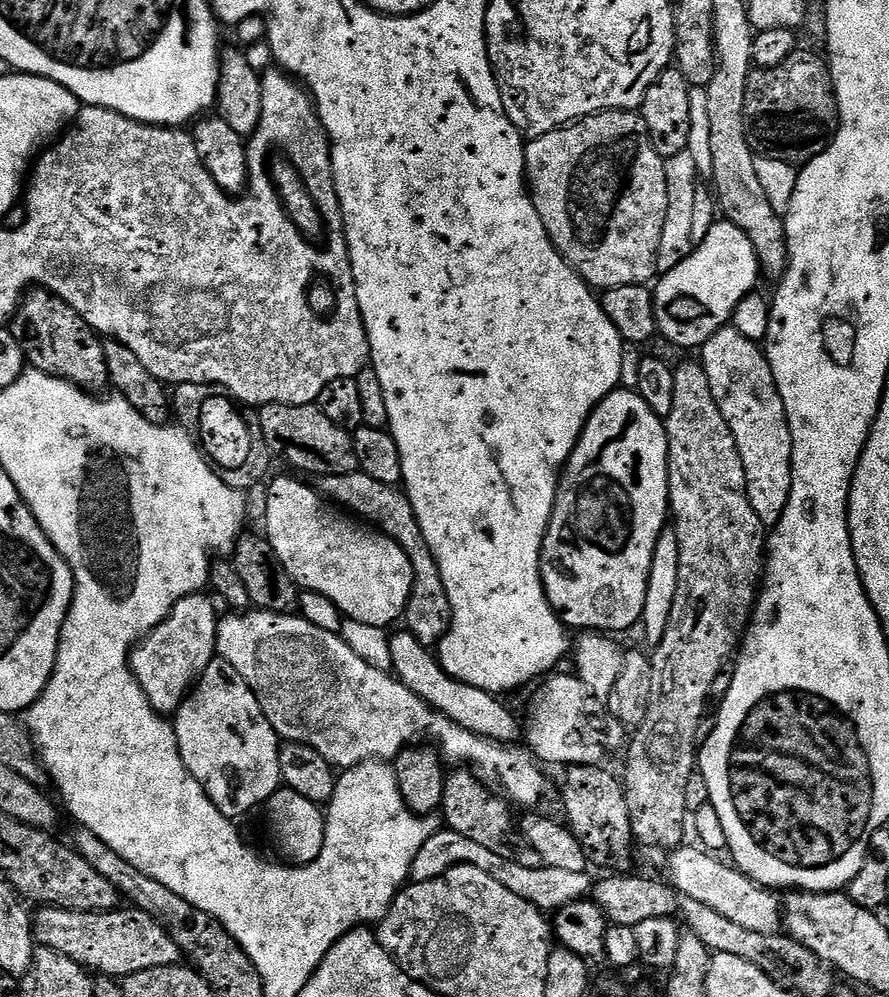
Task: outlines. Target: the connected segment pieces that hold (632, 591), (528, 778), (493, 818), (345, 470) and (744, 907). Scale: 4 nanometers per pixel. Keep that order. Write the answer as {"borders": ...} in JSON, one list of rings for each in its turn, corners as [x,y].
{"borders":[[[[617,390],[592,411],[592,417],[564,466],[556,505],[540,551],[544,593],[569,629],[616,634],[641,623],[654,550],[670,520],[668,503],[668,429],[639,391]]],[[[249,610],[243,614],[228,614],[228,617],[223,617],[223,619],[220,620],[218,634],[216,635],[216,650],[219,659],[230,662],[230,666],[234,666],[234,670],[238,670],[238,674],[242,674],[242,678],[246,678],[246,682],[250,686],[250,690],[254,690],[254,694],[258,698],[258,702],[262,706],[262,710],[266,714],[266,718],[270,722],[270,726],[274,726],[276,735],[280,737],[281,741],[305,744],[314,750],[318,750],[318,754],[322,754],[322,758],[327,764],[331,764],[333,769],[343,770],[346,768],[353,768],[359,764],[366,763],[368,760],[392,762],[395,761],[396,757],[404,751],[406,746],[415,745],[417,741],[436,742],[432,740],[440,740],[440,744],[438,743],[438,751],[441,757],[443,757],[449,765],[452,763],[452,766],[471,766],[473,769],[478,770],[479,775],[483,777],[489,785],[498,786],[499,791],[503,793],[509,801],[515,802],[517,805],[519,805],[518,803],[536,804],[544,796],[543,771],[545,771],[545,769],[542,767],[540,760],[536,759],[527,747],[509,746],[507,744],[496,743],[491,739],[472,733],[470,729],[464,727],[463,724],[457,724],[456,721],[449,718],[449,716],[445,716],[443,712],[436,711],[432,705],[427,704],[427,702],[418,694],[414,694],[410,690],[406,690],[406,686],[401,682],[401,680],[397,680],[395,675],[378,670],[374,666],[370,666],[370,662],[366,662],[362,658],[358,658],[358,654],[354,654],[354,650],[350,650],[350,646],[346,643],[343,636],[331,632],[330,630],[322,630],[318,626],[314,626],[311,622],[304,619],[304,617],[299,614],[265,612],[263,610]]],[[[452,770],[447,773],[439,811],[444,812],[444,820],[448,823],[445,825],[451,831],[463,834],[473,842],[486,846],[486,850],[494,850],[494,854],[502,854],[502,858],[510,862],[518,862],[518,866],[545,867],[542,854],[538,854],[538,850],[530,846],[518,820],[512,817],[511,807],[513,808],[513,805],[499,791],[481,782],[475,771]]],[[[265,404],[259,409],[259,413],[262,434],[266,434],[269,448],[277,457],[285,456],[297,468],[297,473],[309,472],[313,478],[319,478],[350,474],[359,469],[353,433],[338,426],[338,422],[332,422],[316,404]]],[[[681,846],[671,853],[668,860],[668,872],[672,887],[677,888],[688,898],[703,902],[713,910],[718,910],[730,922],[754,930],[758,934],[777,935],[782,928],[782,900],[773,889],[763,888],[755,880],[731,863],[723,864],[719,855],[706,852],[699,846]]]]}

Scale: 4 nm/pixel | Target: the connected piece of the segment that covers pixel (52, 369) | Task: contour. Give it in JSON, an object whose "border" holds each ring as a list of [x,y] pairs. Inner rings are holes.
{"border":[[[47,290],[29,291],[23,297],[16,315],[10,321],[10,331],[12,337],[22,346],[25,361],[35,371],[68,380],[71,384],[76,384],[85,390],[100,390],[96,388],[109,387],[109,373],[106,356],[103,353],[104,340],[84,321],[82,314],[78,314],[78,310],[74,310],[53,292]]]}

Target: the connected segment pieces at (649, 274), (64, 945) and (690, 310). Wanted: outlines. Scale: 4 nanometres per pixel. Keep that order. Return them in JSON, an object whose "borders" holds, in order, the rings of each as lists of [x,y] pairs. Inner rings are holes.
{"borders":[[[[639,111],[627,112],[597,112],[594,116],[586,116],[563,128],[555,128],[544,136],[529,139],[524,152],[526,179],[530,185],[532,200],[536,203],[540,217],[548,228],[552,241],[556,243],[557,250],[562,253],[569,264],[575,266],[585,283],[596,290],[607,290],[618,286],[631,284],[647,285],[657,279],[656,263],[659,262],[659,246],[662,242],[663,227],[666,224],[668,208],[667,170],[665,157],[658,154],[652,141],[650,130],[646,126],[643,115]]],[[[125,907],[125,912],[75,912],[65,908],[39,909],[34,916],[34,940],[41,948],[60,952],[83,968],[108,978],[123,978],[142,970],[180,964],[182,953],[174,938],[141,908]]],[[[721,221],[709,228],[704,242],[688,259],[661,275],[654,288],[659,335],[680,348],[699,349],[713,334],[727,327],[738,305],[757,289],[758,276],[762,274],[753,240],[732,221]]]]}

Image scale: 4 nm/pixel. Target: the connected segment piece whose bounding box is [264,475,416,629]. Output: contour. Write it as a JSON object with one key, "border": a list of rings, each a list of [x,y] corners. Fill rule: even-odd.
{"border":[[[295,475],[292,476],[280,476],[268,488],[268,505],[264,508],[264,524],[268,527],[266,538],[270,542],[270,546],[274,546],[274,554],[278,554],[278,558],[282,562],[282,566],[286,566],[290,578],[294,578],[294,582],[303,591],[317,592],[326,598],[330,598],[330,602],[334,602],[334,606],[338,606],[341,617],[354,622],[366,622],[366,626],[378,626],[379,628],[387,629],[389,627],[388,624],[394,623],[399,616],[401,619],[407,613],[408,603],[412,597],[412,588],[416,582],[414,566],[406,554],[406,550],[402,550],[402,546],[398,546],[398,542],[394,542],[389,536],[384,535],[383,532],[369,526],[367,523],[361,522],[357,517],[325,500],[313,485],[311,488],[310,485],[303,484],[300,480],[295,480],[295,478],[300,478],[297,478]]]}

